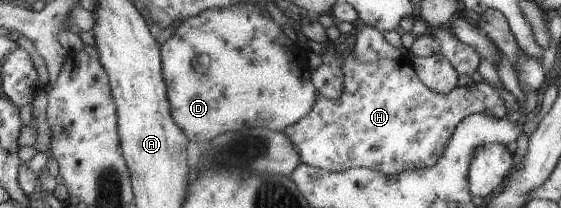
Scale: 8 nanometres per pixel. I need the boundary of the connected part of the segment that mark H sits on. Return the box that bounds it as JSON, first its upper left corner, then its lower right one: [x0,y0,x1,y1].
[283,51,507,176]

